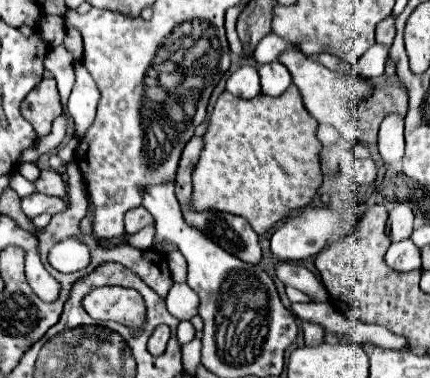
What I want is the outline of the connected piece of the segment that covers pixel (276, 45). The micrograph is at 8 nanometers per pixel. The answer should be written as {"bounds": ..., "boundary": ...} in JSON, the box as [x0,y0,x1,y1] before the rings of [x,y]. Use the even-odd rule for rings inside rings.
{"bounds":[253,32,293,64],"boundary":[[[269,32],[255,48],[253,52],[253,58],[257,64],[267,64],[267,62],[275,62],[279,58],[281,52],[287,52],[291,50],[293,46],[285,40],[285,38],[279,38],[275,32]]]}

